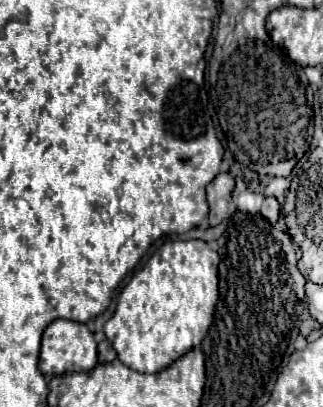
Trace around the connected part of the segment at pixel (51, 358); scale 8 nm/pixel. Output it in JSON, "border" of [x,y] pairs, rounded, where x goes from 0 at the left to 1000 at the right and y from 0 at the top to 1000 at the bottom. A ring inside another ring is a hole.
{"border":[[[167,786],[149,796],[130,826],[130,855],[124,855],[124,914],[142,929],[161,924],[192,924],[211,914],[279,914],[303,894],[303,870],[297,870],[297,840],[285,816],[272,811],[266,796],[223,791],[223,786]]]}

